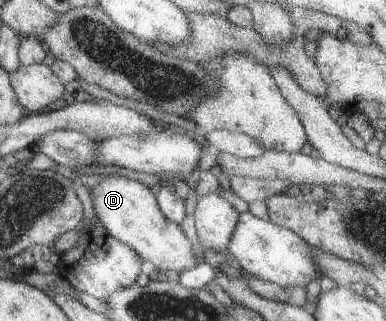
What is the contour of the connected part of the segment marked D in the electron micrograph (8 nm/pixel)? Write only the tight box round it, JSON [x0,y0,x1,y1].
[89,174,196,275]

